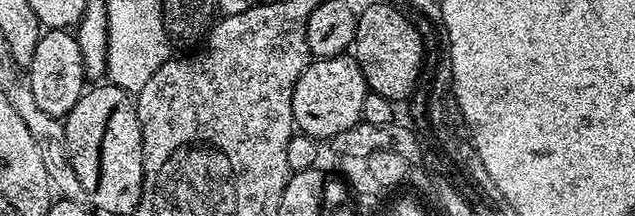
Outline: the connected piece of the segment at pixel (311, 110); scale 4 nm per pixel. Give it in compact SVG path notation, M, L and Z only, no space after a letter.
M339 54L336 58L316 58L295 81L293 116L296 127L316 140L330 140L337 132L353 128L362 119L361 104L369 93L367 81L354 57Z

